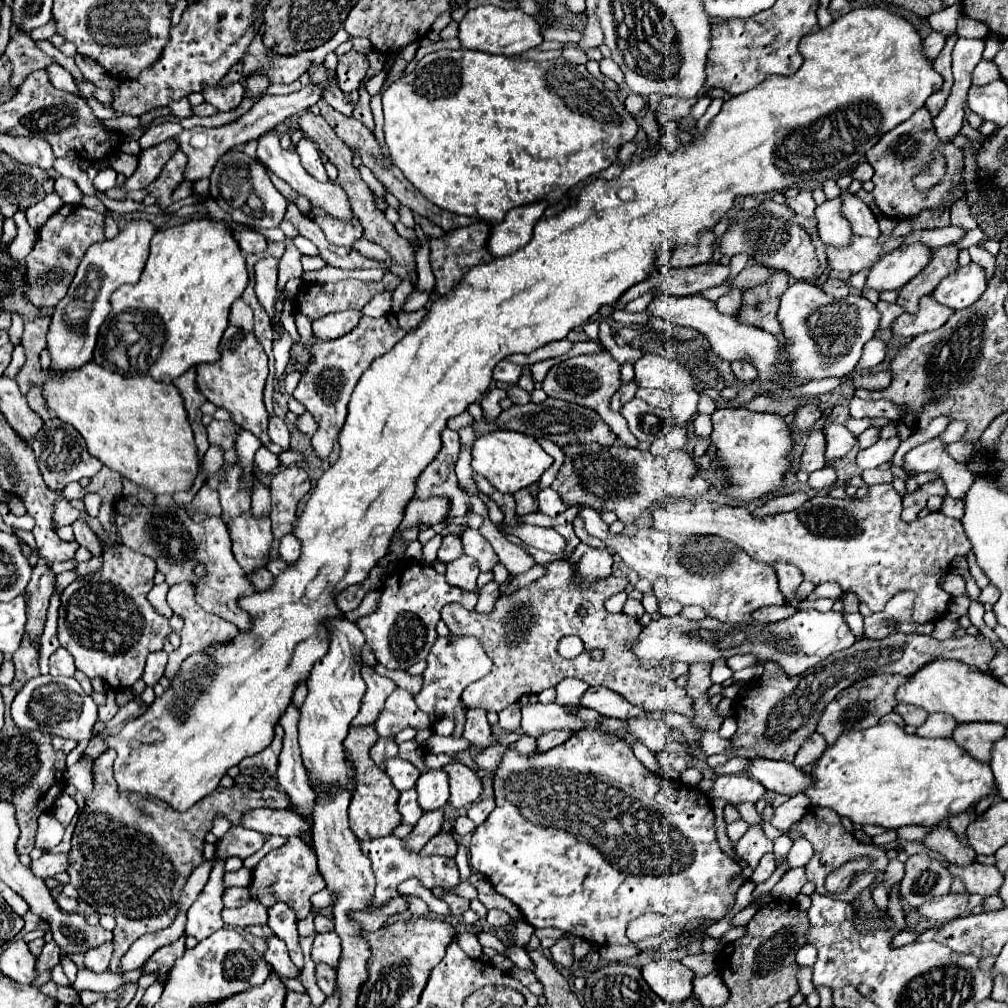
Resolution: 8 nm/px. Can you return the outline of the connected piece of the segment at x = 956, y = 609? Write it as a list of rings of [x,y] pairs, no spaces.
[[[961,596],[961,598],[952,598],[951,604],[949,604],[949,610],[947,610],[947,616],[951,618],[951,620],[958,621],[961,616],[964,616],[968,612],[968,608],[970,605],[970,598],[965,596]]]

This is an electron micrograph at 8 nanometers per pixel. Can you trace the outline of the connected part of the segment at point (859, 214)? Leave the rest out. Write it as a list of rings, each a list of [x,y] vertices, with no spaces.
[[[849,190],[841,192],[841,210],[845,214],[845,218],[849,220],[853,234],[857,236],[869,236],[869,238],[879,238],[879,226],[877,220],[873,216],[873,212],[869,210],[869,206],[857,196],[851,194]]]

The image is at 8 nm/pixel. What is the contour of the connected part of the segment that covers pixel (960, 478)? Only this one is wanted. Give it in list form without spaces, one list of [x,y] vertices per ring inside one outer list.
[[[933,438],[909,450],[903,460],[903,470],[915,472],[915,474],[921,474],[921,472],[937,474],[945,482],[947,494],[951,498],[963,498],[965,490],[971,486],[975,478],[975,474],[967,466],[957,464],[945,452],[945,444],[939,438]]]

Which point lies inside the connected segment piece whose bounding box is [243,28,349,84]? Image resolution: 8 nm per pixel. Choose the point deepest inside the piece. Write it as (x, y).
(258, 58)

